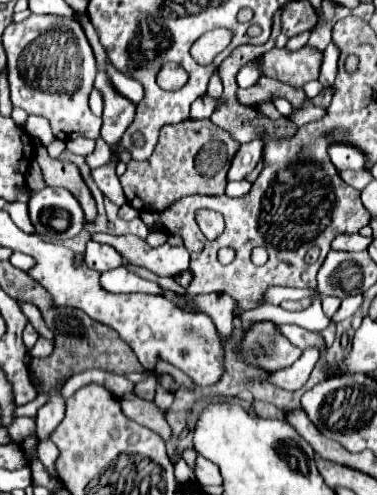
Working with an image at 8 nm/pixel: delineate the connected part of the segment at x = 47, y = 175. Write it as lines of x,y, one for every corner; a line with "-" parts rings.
37,146
37,160
43,170
45,184
69,188
69,192
73,192
73,196
77,196
77,200
81,202
85,218
91,222
97,216
95,198
93,198
91,190
87,188
87,184
83,182
79,168
73,162
63,162
63,160
51,158
43,146

